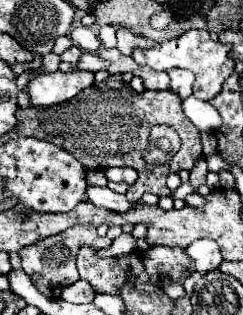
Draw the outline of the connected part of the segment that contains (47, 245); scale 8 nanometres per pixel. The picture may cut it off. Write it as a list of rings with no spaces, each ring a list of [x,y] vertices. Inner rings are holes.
[[[76,225],[61,234],[55,234],[55,236],[49,236],[41,242],[35,242],[33,246],[27,246],[25,250],[19,252],[21,256],[21,266],[23,270],[29,274],[31,282],[37,286],[37,290],[41,294],[45,294],[47,298],[59,298],[61,296],[61,290],[65,286],[71,286],[73,282],[79,280],[79,274],[77,274],[77,268],[75,268],[75,256],[77,256],[77,250],[83,246],[83,244],[95,244],[95,240],[99,238],[97,234],[97,228],[94,225]]]

